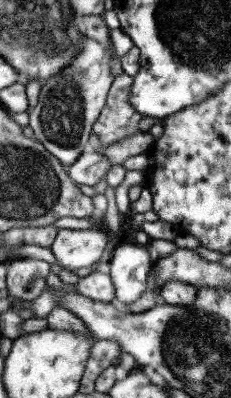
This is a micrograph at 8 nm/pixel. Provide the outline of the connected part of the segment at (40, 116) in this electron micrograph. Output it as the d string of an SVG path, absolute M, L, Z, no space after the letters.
M81 35L80 53L72 64L60 69L41 87L36 105L27 110L28 127L34 139L60 164L70 166L82 153L89 141L92 124L104 107L113 77L108 66L110 49L104 52L95 40Z

